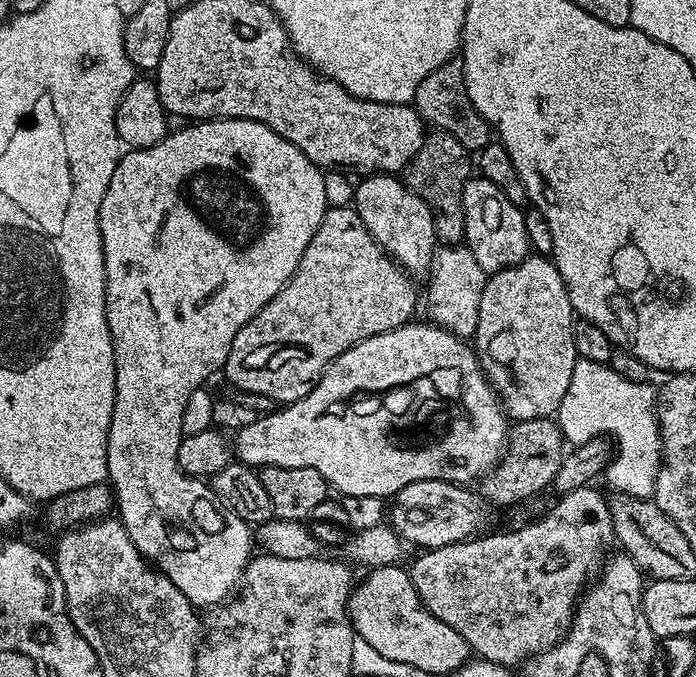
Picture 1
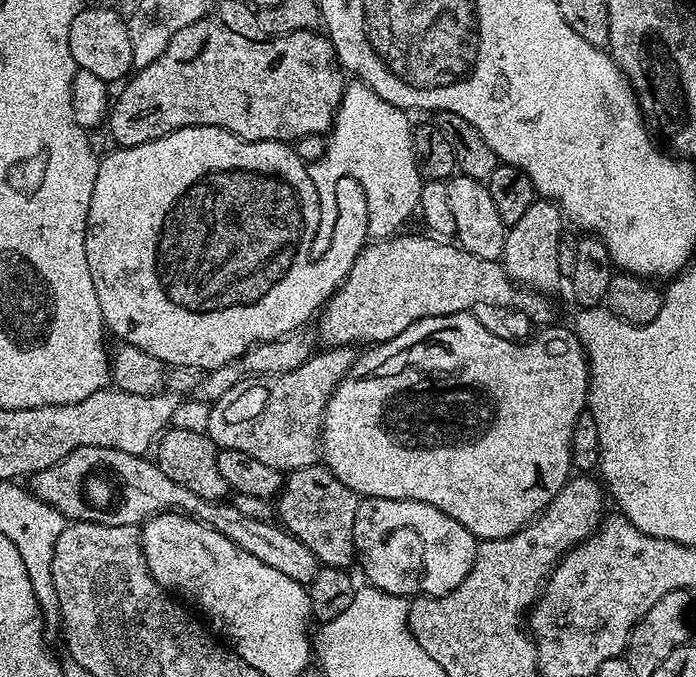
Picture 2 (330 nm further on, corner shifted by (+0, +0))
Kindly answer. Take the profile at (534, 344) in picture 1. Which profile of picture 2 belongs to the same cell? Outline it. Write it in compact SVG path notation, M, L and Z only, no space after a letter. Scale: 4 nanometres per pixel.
M537 198L530 206L530 210L526 210L526 214L518 218L518 222L510 225L504 237L502 263L517 285L537 294L552 294L552 291L562 283L558 270L558 242L565 231L564 213L556 203L543 198Z

